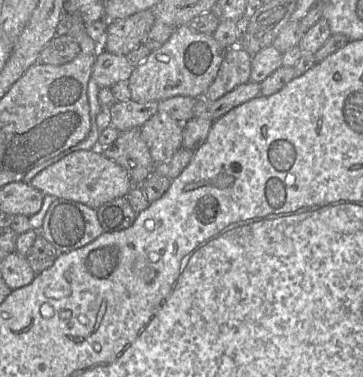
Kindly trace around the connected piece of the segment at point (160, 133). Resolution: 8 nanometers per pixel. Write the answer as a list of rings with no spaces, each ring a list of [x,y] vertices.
[[[157,112],[140,127],[155,163],[170,160],[182,148],[182,124],[167,113]]]

